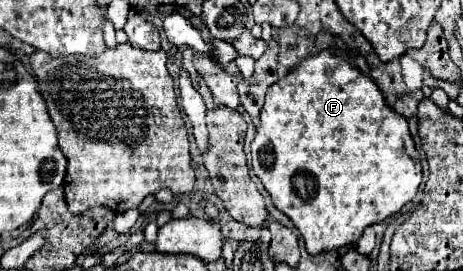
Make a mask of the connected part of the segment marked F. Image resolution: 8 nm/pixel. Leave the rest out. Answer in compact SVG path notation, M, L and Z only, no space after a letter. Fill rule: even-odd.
M329 50L307 56L267 90L261 124L251 142L251 168L271 194L273 204L297 226L309 254L355 244L367 226L385 220L411 202L423 178L407 118L387 106L369 76Z

